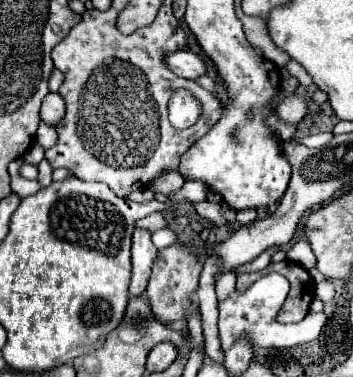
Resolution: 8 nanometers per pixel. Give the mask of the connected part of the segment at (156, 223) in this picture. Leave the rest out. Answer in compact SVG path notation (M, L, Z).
M154 212L150 216L144 216L144 218L136 220L136 226L146 228L146 230L160 230L160 228L166 226L166 220L164 220L164 216L160 212Z

